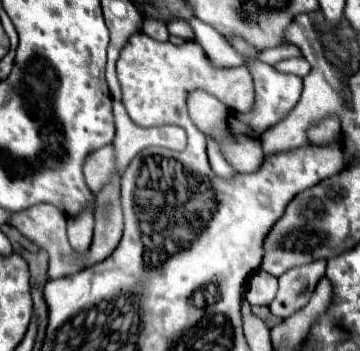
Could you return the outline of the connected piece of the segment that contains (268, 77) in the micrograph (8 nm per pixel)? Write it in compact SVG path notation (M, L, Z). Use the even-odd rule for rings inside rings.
M229 35L225 37L227 43L239 53L245 57L245 65L247 69L251 71L253 77L257 77L257 103L253 107L253 111L249 113L229 113L227 117L227 123L225 123L225 133L227 137L239 137L239 135L245 135L245 137L253 137L253 139L259 139L259 135L263 135L267 129L271 129L277 121L281 121L283 117L289 115L289 111L299 103L301 99L301 91L303 91L303 79L297 77L297 75L289 75L289 73L281 73L277 71L273 65L265 63L259 59L259 51L249 45L243 37L239 35Z

